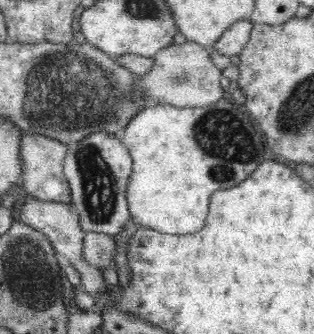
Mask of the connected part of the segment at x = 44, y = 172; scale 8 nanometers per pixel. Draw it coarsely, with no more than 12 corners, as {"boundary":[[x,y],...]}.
{"boundary":[[21,133],[21,186],[29,197],[71,203],[67,144]]}

